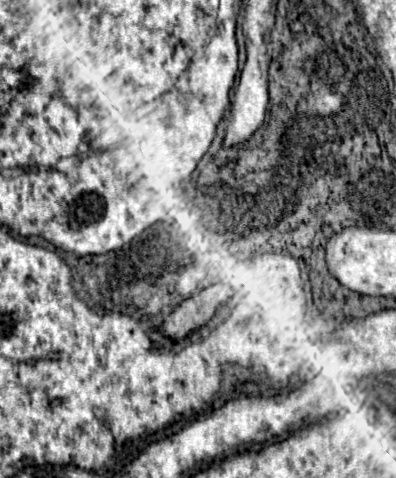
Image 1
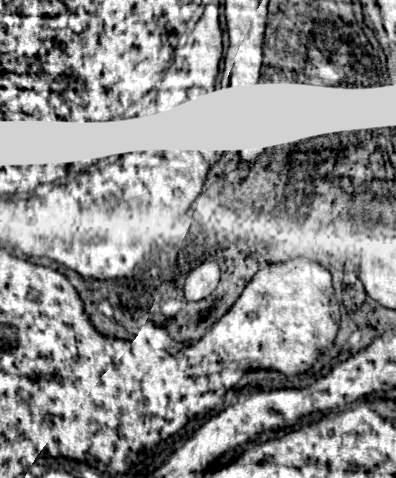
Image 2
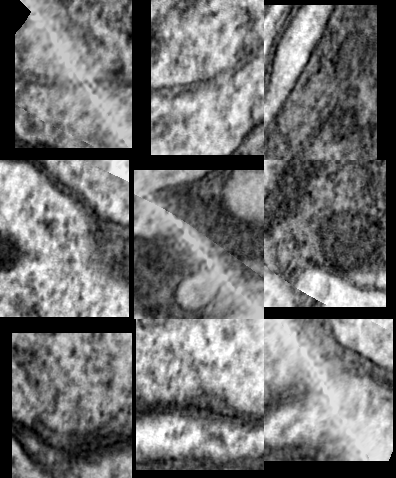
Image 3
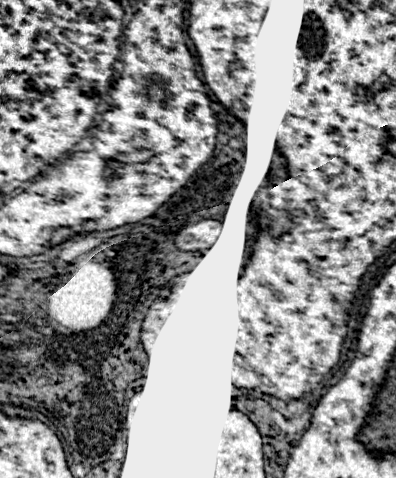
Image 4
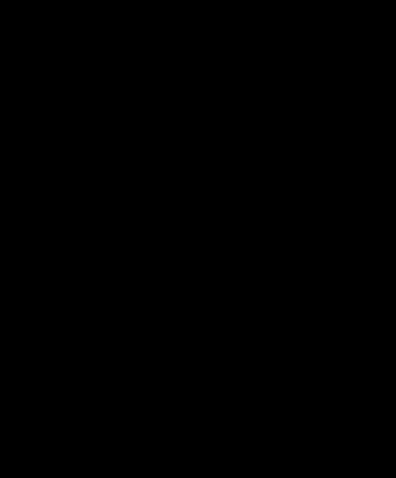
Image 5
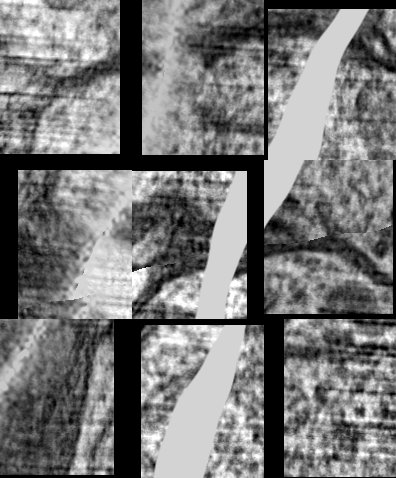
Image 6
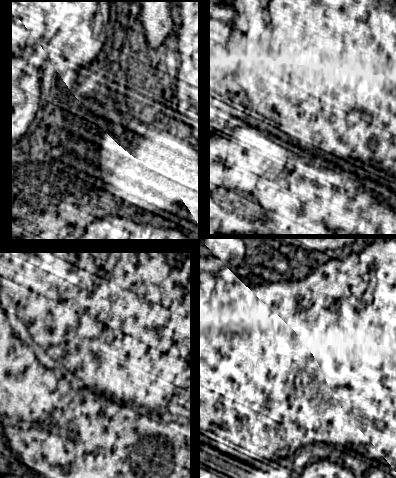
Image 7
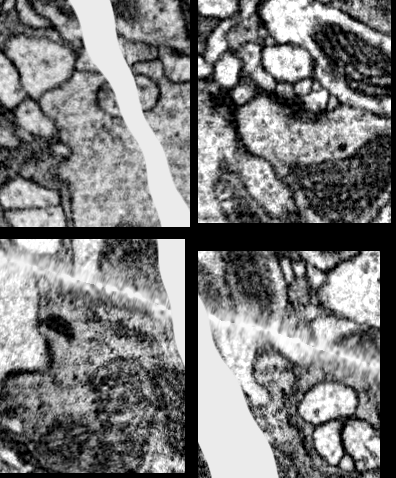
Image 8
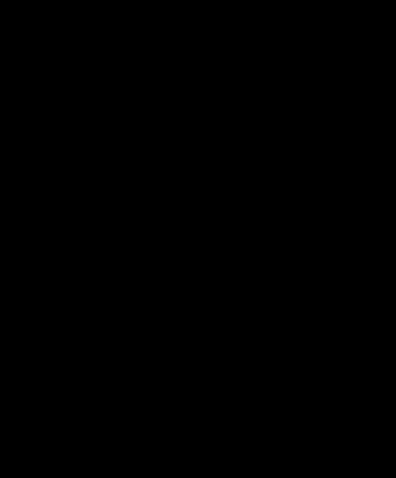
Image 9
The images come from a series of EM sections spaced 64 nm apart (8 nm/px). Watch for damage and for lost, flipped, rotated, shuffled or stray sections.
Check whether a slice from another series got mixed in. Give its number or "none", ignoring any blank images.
8

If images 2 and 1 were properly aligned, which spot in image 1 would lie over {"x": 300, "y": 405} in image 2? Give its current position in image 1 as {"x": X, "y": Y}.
{"x": 289, "y": 420}

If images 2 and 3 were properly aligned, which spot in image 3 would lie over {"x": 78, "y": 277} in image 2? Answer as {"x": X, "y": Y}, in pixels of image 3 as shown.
{"x": 93, "y": 216}

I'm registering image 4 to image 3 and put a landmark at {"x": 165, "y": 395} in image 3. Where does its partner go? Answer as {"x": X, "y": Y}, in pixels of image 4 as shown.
{"x": 358, "y": 267}

